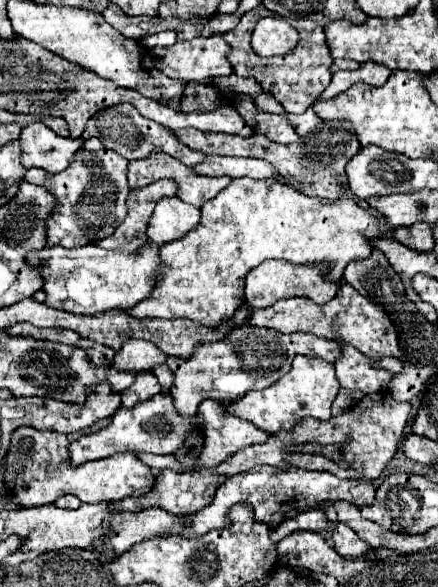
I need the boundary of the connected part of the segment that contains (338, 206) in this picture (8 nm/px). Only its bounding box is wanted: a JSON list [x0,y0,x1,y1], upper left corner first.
[127,178,395,326]

